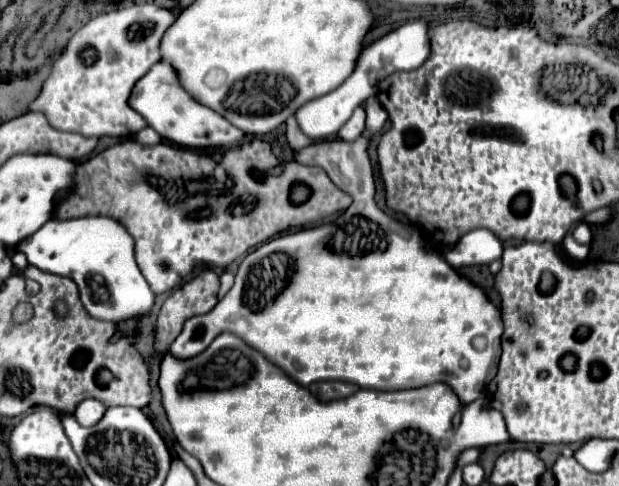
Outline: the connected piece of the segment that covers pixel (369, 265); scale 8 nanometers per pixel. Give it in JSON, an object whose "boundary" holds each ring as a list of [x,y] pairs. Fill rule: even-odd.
{"boundary":[[[370,97],[364,103],[364,109],[368,115],[366,129],[358,141],[314,143],[296,151],[294,161],[322,167],[328,177],[354,199],[354,203],[342,213],[342,223],[368,227],[368,231],[362,231],[364,237],[360,235],[358,247],[374,247],[374,251],[334,251],[330,243],[338,231],[336,223],[280,235],[242,259],[232,289],[210,313],[188,319],[184,323],[184,331],[180,331],[170,345],[170,351],[176,357],[194,357],[202,353],[218,333],[230,331],[246,345],[252,345],[252,349],[264,353],[268,361],[284,369],[290,379],[304,387],[316,381],[348,381],[364,389],[396,391],[444,381],[458,393],[462,403],[470,403],[484,395],[482,389],[494,375],[494,359],[500,357],[500,311],[488,301],[480,287],[460,277],[422,241],[418,233],[410,229],[410,225],[392,219],[376,205],[372,163],[366,147],[370,135],[384,127],[388,113],[376,97]]]}

